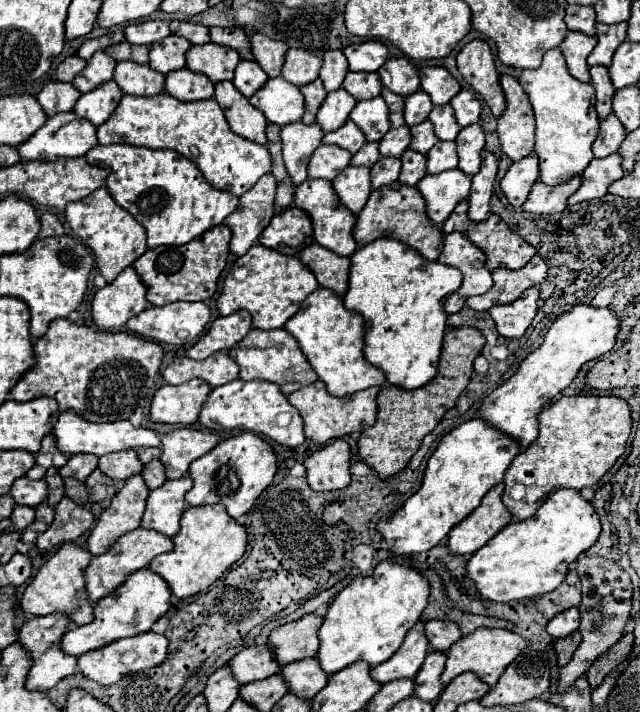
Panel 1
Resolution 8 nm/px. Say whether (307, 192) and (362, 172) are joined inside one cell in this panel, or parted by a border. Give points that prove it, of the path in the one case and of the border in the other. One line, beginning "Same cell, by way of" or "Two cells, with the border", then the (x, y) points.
Two cells, with the border (332, 181), (333, 188), (335, 189), (337, 196), (339, 196), (340, 201), (345, 206), (347, 206), (347, 208), (351, 210), (353, 214), (357, 215)

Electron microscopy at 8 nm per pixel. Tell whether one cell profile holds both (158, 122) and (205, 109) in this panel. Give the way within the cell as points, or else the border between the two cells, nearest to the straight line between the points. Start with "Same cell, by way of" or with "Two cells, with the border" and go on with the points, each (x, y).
Same cell, by way of (177, 113)

